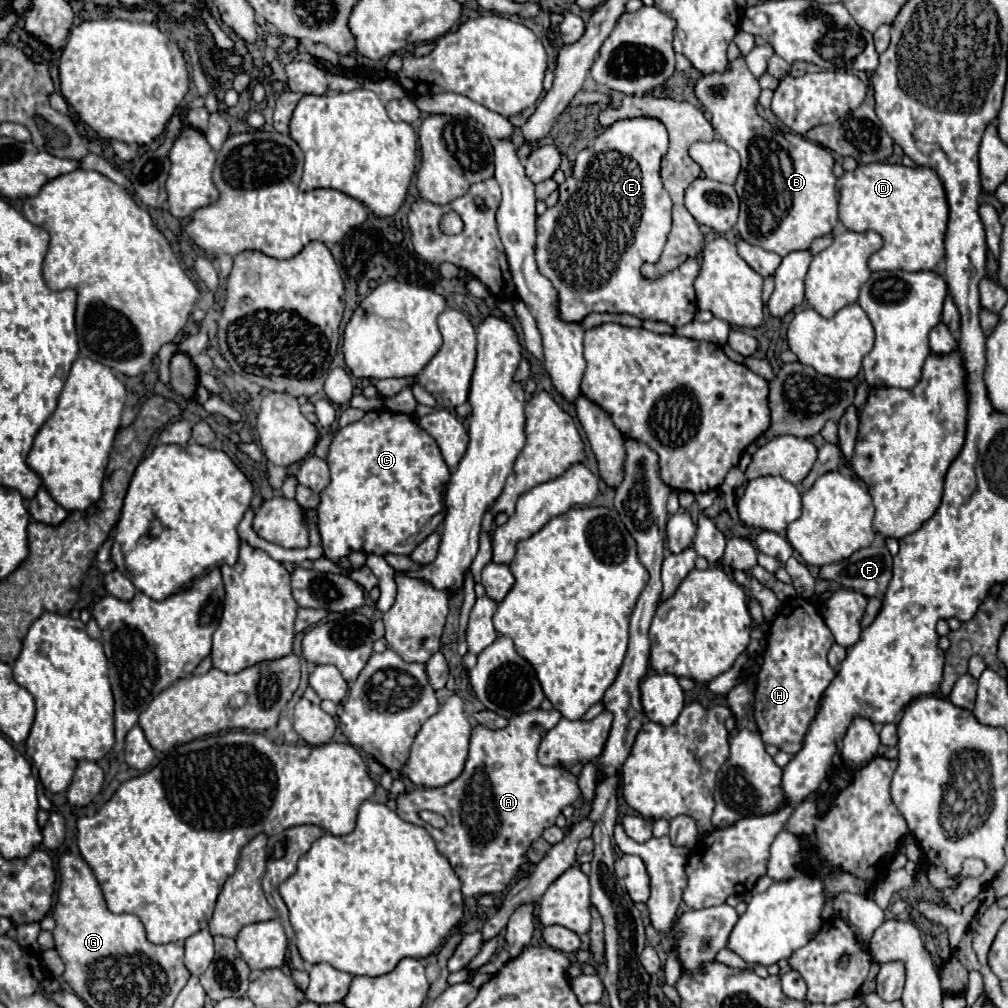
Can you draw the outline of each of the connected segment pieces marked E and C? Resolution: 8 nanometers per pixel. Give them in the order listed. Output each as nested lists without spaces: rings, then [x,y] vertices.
[[[619,119],[609,125],[591,147],[577,153],[571,177],[559,187],[559,203],[537,217],[537,267],[539,273],[551,279],[559,293],[563,321],[579,323],[587,313],[595,311],[631,313],[639,319],[669,323],[671,327],[683,327],[693,321],[697,311],[693,281],[699,273],[699,263],[695,259],[687,259],[681,267],[657,281],[645,279],[639,271],[645,261],[655,263],[659,259],[671,231],[671,197],[659,177],[661,159],[667,155],[667,149],[669,135],[659,119]]]
[[[387,409],[367,411],[359,421],[339,429],[329,445],[327,463],[331,469],[331,483],[321,491],[321,503],[317,509],[317,527],[327,559],[337,561],[339,557],[347,557],[351,551],[363,551],[365,555],[403,555],[403,549],[411,537],[420,531],[416,541],[423,541],[445,518],[446,511],[439,511],[443,509],[443,489],[451,475],[449,467],[445,465],[435,439],[407,413],[395,413]]]

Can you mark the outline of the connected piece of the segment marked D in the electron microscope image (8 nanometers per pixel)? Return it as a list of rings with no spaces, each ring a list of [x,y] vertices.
[[[869,163],[845,173],[837,187],[841,191],[839,221],[851,231],[877,231],[885,241],[869,259],[871,271],[933,271],[943,259],[949,205],[935,169]]]

